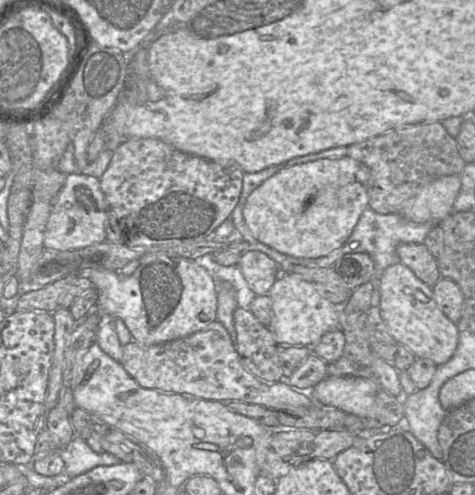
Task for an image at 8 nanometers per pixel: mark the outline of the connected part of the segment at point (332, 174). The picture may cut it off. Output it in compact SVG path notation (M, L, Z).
M348 156L283 167L248 196L243 217L253 236L264 245L291 257L316 259L346 243L362 212L369 207L372 186L370 169Z

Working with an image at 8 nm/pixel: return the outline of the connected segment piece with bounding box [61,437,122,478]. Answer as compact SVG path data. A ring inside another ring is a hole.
M74 437L72 443L61 450L64 472L74 478L98 466L114 466L120 459L109 453L94 452L82 438Z

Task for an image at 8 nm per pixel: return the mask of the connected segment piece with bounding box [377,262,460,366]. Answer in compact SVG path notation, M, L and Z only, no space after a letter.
M402 263L387 267L377 280L380 292L381 316L390 335L417 358L432 361L435 365L446 363L453 356L459 339L456 323L439 309L431 287L422 282L413 271Z

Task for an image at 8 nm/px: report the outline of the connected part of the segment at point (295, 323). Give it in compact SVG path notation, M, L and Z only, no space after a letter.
M281 273L269 291L273 319L269 329L280 346L312 347L329 331L340 330L341 306L320 295L316 287L295 273Z

